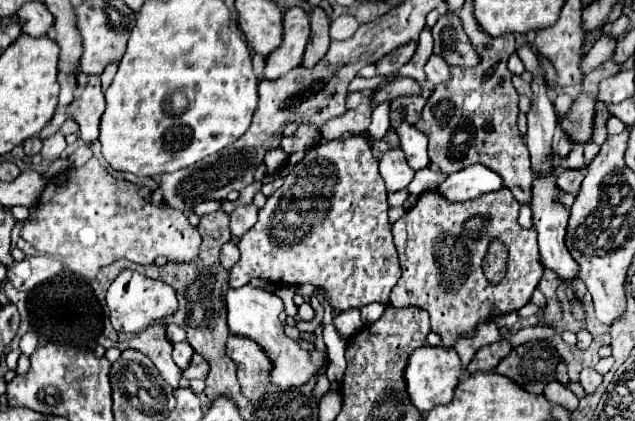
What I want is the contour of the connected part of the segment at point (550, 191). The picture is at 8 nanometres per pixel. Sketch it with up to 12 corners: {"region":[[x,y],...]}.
{"region":[[558,169],[532,187],[534,229],[542,265],[566,285],[570,313],[586,321],[572,291],[578,277],[566,249],[568,209],[554,197]]}

